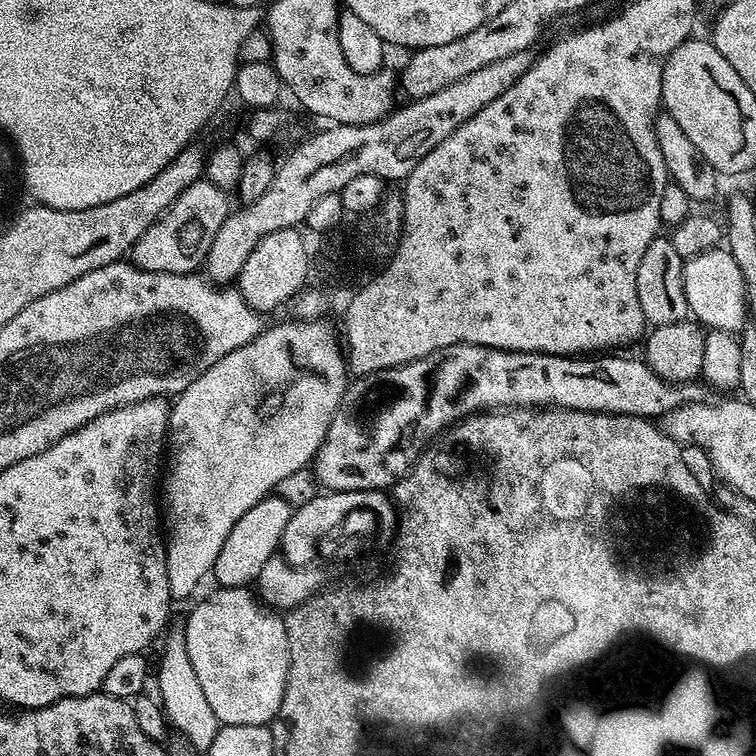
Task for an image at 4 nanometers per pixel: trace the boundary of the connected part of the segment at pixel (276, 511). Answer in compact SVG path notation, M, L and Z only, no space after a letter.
M269 494L258 506L250 506L238 522L234 522L234 530L226 534L226 542L222 542L222 550L218 550L218 562L214 562L211 579L221 588L248 588L255 585L258 574L262 574L262 566L277 555L280 539L286 530L286 522L290 522L293 505L287 504L280 494Z

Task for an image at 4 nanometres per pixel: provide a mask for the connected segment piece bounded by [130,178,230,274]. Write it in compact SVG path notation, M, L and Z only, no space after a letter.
M206 178L194 182L194 186L189 186L187 190L182 190L182 194L174 203L164 211L158 222L134 242L130 253L131 263L137 264L142 270L151 272L165 272L166 274L186 274L196 272L197 269L207 261L210 246L214 246L214 238L218 238L218 230L222 230L222 222L226 222L230 211L228 205L229 193L225 189L214 186Z

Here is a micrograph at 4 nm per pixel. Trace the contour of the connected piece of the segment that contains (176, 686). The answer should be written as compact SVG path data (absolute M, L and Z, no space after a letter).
M183 631L171 632L163 637L164 653L160 656L160 673L157 676L155 673L154 676L154 684L160 687L158 700L168 724L175 731L190 738L190 742L199 750L207 750L210 742L214 742L214 734L218 734L222 725L214 710L210 710L206 694L202 694L202 686L198 682L198 674L194 674L194 666L190 666L190 654L186 654L186 638Z

